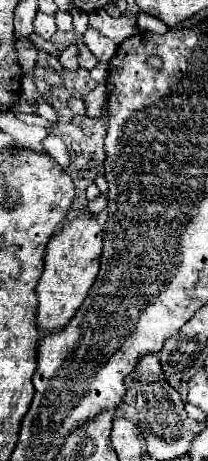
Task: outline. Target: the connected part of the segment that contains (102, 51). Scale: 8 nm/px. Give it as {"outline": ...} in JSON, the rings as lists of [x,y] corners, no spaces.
{"outline":[[[90,27],[84,31],[80,41],[100,59],[100,63],[108,63],[116,53],[116,43],[112,39],[104,37],[102,33],[98,33],[96,29],[90,29]]]}

